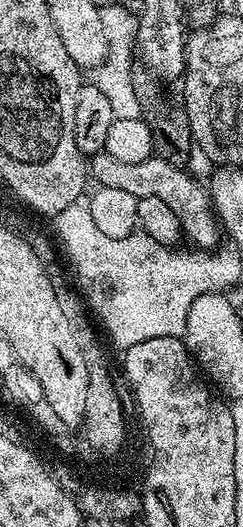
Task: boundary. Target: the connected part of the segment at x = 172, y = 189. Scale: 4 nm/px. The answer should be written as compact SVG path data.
M101 152L91 155L90 178L96 186L118 188L122 192L130 192L130 196L135 198L155 196L157 200L163 200L173 210L174 216L178 216L178 224L182 224L184 229L184 238L192 241L189 243L193 247L215 251L221 245L222 229L209 193L185 167L175 166L155 156L142 160L142 164L122 164L122 160L114 160Z

